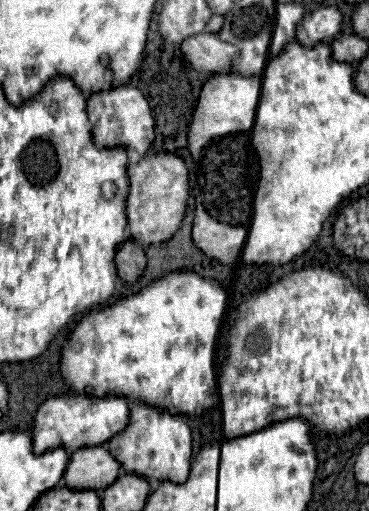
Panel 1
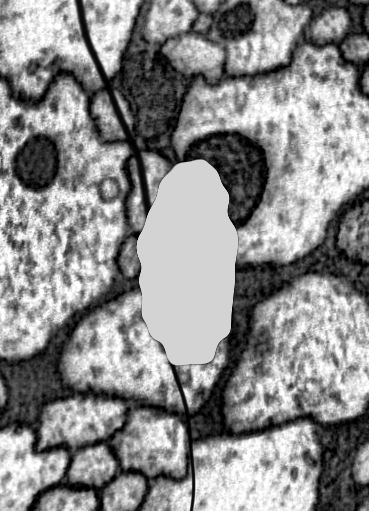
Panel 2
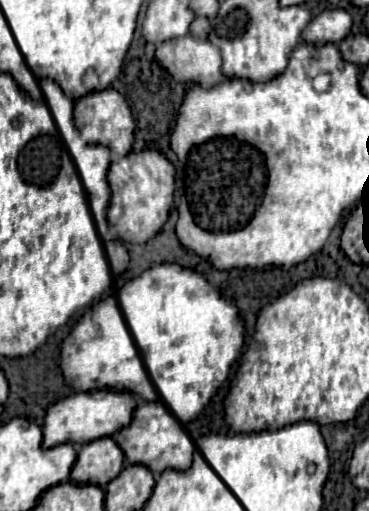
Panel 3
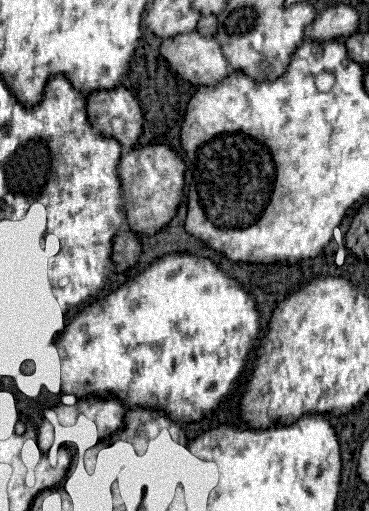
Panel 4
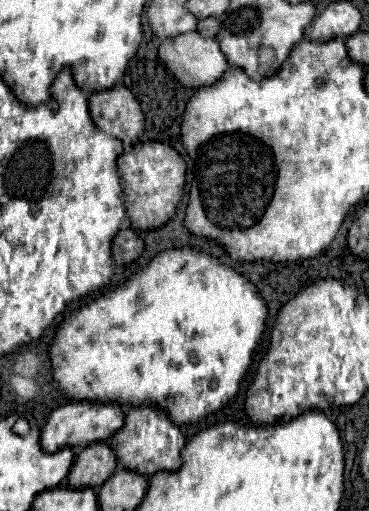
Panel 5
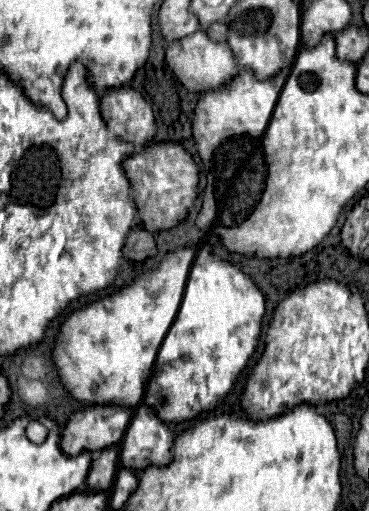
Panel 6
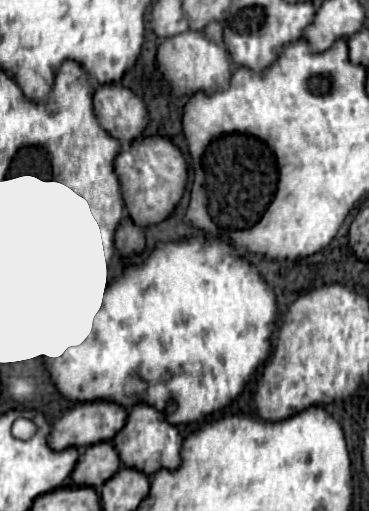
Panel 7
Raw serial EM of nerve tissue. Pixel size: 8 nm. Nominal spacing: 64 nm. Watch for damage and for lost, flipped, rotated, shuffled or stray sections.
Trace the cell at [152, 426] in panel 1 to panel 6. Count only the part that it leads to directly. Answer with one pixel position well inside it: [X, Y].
[137, 440]

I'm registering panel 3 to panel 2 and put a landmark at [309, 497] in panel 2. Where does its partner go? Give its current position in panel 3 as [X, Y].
[307, 501]

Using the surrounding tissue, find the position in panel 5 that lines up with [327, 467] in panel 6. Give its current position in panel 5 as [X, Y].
[336, 470]

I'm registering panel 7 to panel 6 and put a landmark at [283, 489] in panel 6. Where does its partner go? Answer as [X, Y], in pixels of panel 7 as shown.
[292, 492]

